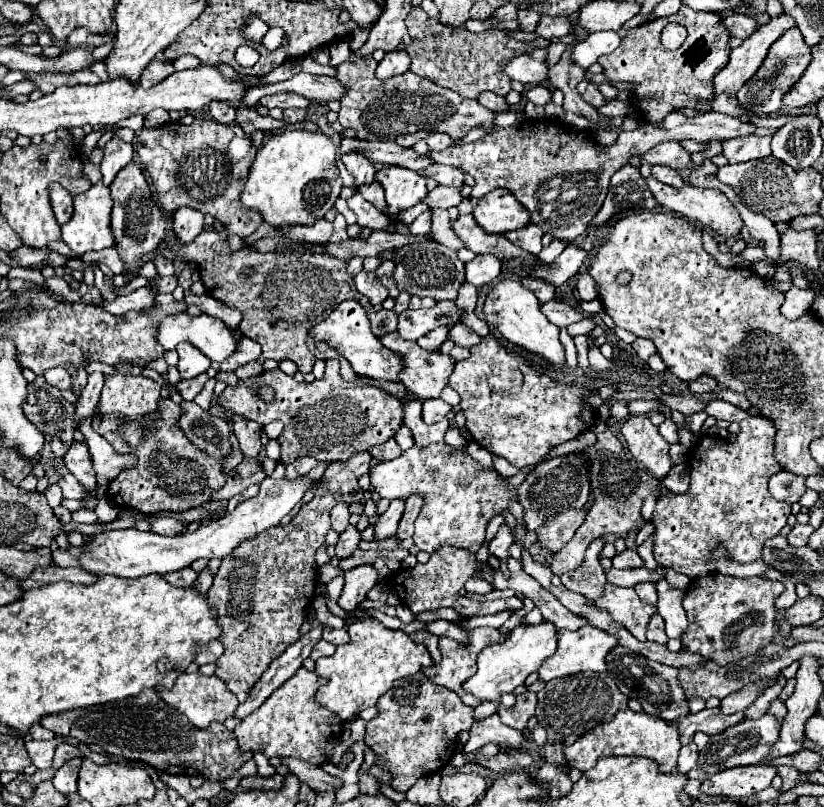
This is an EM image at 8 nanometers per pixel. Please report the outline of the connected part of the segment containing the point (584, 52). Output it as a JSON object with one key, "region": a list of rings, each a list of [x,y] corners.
{"region":[[[594,32],[586,40],[572,46],[572,64],[578,64],[580,68],[590,68],[596,64],[596,60],[604,54],[610,54],[618,48],[620,36],[618,32]]]}

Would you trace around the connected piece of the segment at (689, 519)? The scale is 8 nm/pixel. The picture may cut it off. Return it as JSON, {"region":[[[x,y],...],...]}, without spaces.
{"region":[[[750,416],[750,418],[742,420],[742,422],[740,422],[740,434],[738,434],[738,438],[736,438],[734,442],[728,442],[728,440],[716,438],[716,436],[702,436],[702,438],[698,440],[694,452],[690,454],[690,462],[688,462],[688,468],[690,468],[690,488],[688,488],[684,494],[678,494],[678,496],[672,494],[672,496],[666,496],[666,498],[662,498],[662,500],[656,502],[656,510],[654,510],[652,520],[650,520],[650,522],[656,526],[656,532],[654,532],[654,558],[656,558],[656,562],[662,562],[662,566],[672,566],[674,570],[678,570],[678,572],[682,572],[682,574],[686,574],[686,576],[690,576],[690,578],[696,578],[696,576],[708,574],[708,568],[704,568],[704,562],[708,560],[710,550],[712,550],[718,542],[724,542],[726,548],[728,548],[730,558],[734,558],[734,560],[740,562],[740,564],[742,564],[742,562],[754,562],[754,560],[758,560],[758,558],[762,556],[762,546],[764,546],[764,542],[766,542],[768,538],[776,536],[776,534],[786,526],[786,520],[788,520],[788,516],[790,516],[790,504],[788,504],[788,502],[778,502],[778,500],[774,500],[774,498],[770,496],[770,492],[768,492],[768,478],[770,478],[772,474],[776,474],[776,472],[782,470],[782,466],[778,466],[778,462],[776,462],[776,458],[774,458],[774,454],[772,454],[772,450],[774,450],[774,444],[772,444],[772,442],[774,442],[774,426],[772,426],[772,422],[770,422],[768,418],[764,418],[764,416]]]}

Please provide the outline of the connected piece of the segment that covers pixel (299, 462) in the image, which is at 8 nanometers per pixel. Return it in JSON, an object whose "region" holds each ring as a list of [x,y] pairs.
{"region":[[[310,456],[296,458],[294,462],[290,462],[286,466],[286,478],[298,478],[302,474],[308,474],[316,464],[318,464],[318,460],[316,458],[310,458]]]}

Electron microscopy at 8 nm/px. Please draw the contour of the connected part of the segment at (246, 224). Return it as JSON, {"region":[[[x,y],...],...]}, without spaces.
{"region":[[[196,118],[190,126],[168,122],[154,130],[144,128],[136,136],[136,154],[152,178],[164,212],[174,212],[182,206],[200,210],[214,216],[228,234],[240,238],[248,238],[262,224],[262,218],[246,210],[240,202],[240,192],[244,190],[256,148],[238,124]]]}

